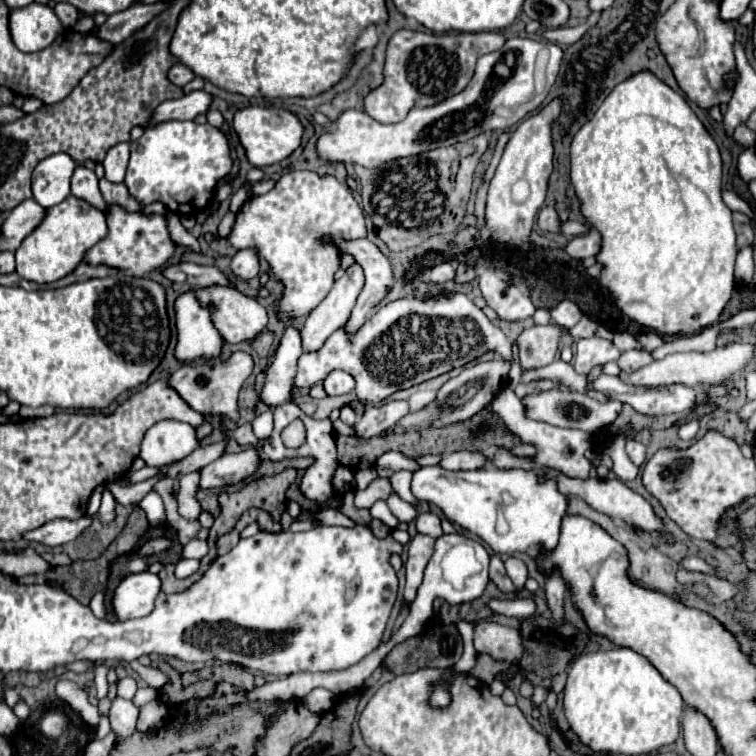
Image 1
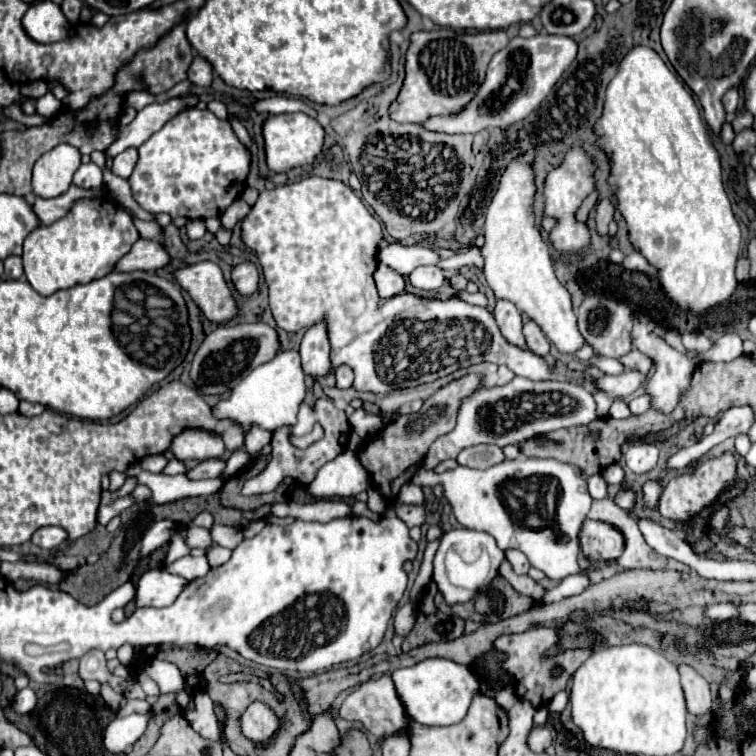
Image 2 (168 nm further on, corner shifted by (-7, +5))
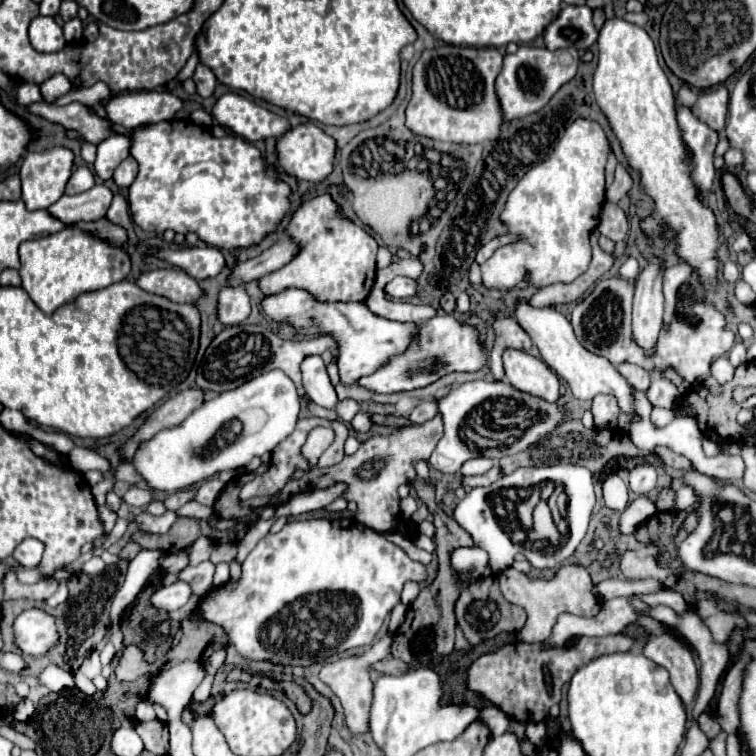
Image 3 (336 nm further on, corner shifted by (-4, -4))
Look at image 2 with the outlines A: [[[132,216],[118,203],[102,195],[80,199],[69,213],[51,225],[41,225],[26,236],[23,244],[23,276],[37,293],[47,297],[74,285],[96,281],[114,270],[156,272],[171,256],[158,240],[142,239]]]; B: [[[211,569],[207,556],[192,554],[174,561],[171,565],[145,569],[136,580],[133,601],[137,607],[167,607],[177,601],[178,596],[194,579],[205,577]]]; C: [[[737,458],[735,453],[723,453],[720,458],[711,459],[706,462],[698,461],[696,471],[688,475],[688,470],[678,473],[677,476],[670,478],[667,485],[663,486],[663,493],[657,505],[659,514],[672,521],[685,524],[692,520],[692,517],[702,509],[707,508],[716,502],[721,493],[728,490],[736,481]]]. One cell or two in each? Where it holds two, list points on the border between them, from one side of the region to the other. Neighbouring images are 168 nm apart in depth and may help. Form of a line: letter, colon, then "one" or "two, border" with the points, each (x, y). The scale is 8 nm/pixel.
A: two, border (139, 238), (116, 263), (115, 269)
B: two, border (164, 566), (168, 571), (179, 574), (189, 581)
C: one

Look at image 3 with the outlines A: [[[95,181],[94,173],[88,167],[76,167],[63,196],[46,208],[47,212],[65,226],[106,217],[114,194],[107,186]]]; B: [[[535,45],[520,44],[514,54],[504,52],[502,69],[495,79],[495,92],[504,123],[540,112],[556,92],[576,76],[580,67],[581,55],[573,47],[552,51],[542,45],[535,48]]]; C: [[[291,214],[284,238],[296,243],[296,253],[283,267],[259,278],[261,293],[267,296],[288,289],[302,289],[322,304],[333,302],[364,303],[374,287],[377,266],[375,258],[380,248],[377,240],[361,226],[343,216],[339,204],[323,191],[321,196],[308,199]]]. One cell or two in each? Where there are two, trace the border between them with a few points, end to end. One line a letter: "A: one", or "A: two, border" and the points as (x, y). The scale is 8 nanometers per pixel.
A: two, border (96, 185), (78, 193), (64, 193)
B: one
C: one

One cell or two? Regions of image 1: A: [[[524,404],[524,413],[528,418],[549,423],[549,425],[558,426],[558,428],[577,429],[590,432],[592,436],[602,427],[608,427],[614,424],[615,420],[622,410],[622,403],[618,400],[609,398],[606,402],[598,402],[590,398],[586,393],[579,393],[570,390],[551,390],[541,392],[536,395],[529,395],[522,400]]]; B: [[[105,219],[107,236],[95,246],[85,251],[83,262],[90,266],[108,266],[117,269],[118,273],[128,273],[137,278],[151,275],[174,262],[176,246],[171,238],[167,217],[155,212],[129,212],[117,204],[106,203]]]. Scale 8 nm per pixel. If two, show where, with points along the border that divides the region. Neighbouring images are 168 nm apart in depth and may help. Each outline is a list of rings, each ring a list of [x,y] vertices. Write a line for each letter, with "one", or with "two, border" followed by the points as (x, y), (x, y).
A: one
B: one

